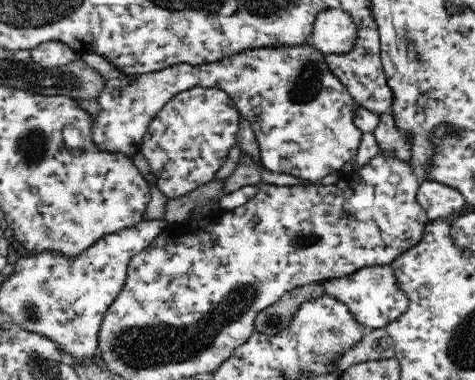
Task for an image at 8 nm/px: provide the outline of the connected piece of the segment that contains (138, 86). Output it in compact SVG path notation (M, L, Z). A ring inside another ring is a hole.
M284 45L279 48L247 49L232 57L210 62L210 64L172 64L158 72L144 72L140 76L125 76L120 68L97 53L80 56L88 65L102 75L103 88L96 99L100 112L92 115L91 137L100 151L122 153L134 158L140 147L148 125L158 111L179 92L194 87L218 88L229 94L239 114L250 122L260 149L261 165L272 172L291 174L310 184L318 184L324 176L340 171L350 159L355 158L362 131L354 122L355 100L346 85L329 69L325 55L308 45Z

